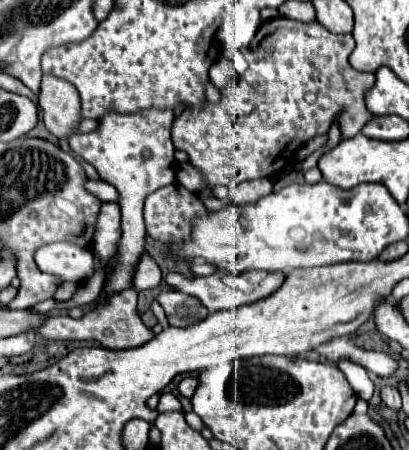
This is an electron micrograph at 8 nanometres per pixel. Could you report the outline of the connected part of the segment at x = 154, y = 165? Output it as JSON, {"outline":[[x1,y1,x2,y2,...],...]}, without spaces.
{"outline":[[149,108,137,110,131,114,119,114,107,110,99,120,97,128,87,134,73,134,69,138,69,146,83,156,97,174,117,188,119,192,119,208,121,208,121,238,117,244,117,258,111,274,103,284,101,302,121,290,133,286,133,274,139,264,145,246,145,222,143,222,143,202,147,194,173,184,175,182,175,158,173,158,173,142,171,142,171,124,175,114,167,108]]}

